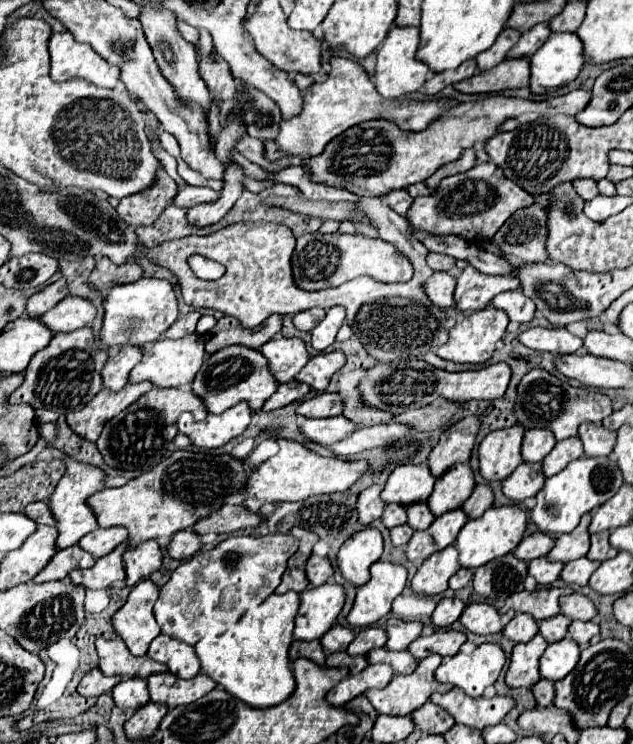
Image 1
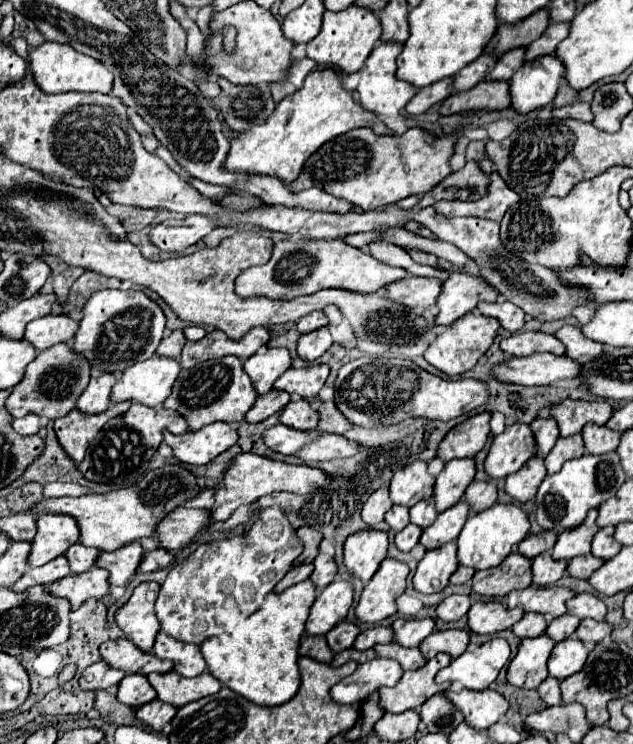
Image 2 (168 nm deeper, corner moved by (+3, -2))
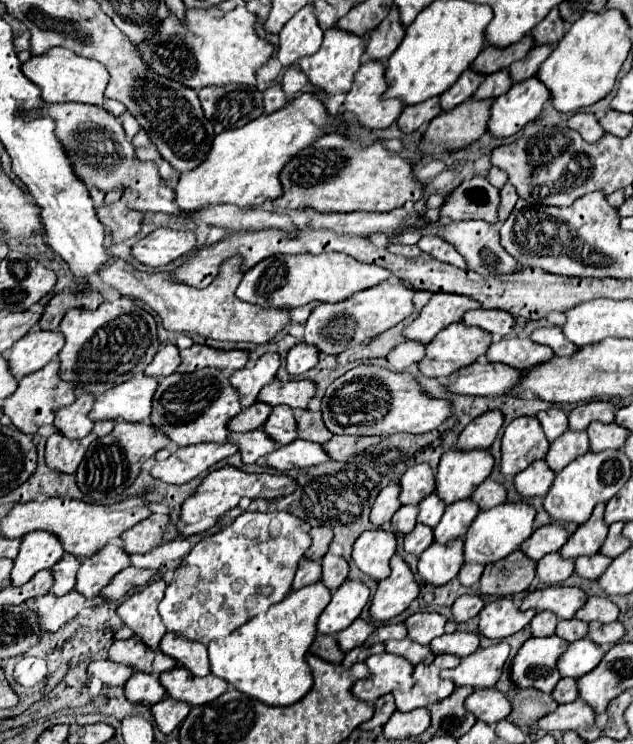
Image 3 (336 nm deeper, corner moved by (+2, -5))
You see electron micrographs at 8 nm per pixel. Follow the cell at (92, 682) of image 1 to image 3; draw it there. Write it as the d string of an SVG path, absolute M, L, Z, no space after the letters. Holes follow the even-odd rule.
M98 660L88 666L88 676L100 678L106 686L124 686L132 676L132 668L126 668L112 660Z

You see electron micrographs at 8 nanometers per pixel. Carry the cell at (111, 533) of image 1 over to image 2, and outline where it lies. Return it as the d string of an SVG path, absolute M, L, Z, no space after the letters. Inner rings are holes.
M79 543L71 545L71 547L65 551L65 557L67 557L69 567L71 567L71 575L79 575L79 573L85 573L87 569L91 569L97 555L99 555L97 549L83 547L83 545L79 545Z

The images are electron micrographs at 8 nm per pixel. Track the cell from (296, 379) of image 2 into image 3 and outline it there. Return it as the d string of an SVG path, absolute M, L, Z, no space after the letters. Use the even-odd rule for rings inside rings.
M272 380L260 390L258 400L270 406L286 404L290 408L308 408L308 402L312 400L314 394L316 384L312 380L288 380L288 382Z

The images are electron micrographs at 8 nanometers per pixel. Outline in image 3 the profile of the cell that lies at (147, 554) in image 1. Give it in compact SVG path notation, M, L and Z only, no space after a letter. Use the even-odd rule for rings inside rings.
M108 544L90 558L84 558L76 576L76 590L96 598L100 590L124 568L130 566L130 554L118 544Z

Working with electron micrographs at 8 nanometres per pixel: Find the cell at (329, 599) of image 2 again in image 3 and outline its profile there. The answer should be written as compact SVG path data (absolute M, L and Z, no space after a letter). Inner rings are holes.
M346 580L334 594L330 604L318 618L318 634L336 634L350 626L370 598L370 590L360 580Z

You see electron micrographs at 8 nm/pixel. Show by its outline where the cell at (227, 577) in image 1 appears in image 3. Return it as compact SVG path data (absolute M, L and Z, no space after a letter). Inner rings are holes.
M244 512L228 528L202 538L176 568L172 582L166 588L166 596L158 606L166 628L188 640L208 644L228 636L258 612L280 602L290 592L298 562L312 544L310 536L298 526L300 520L288 512Z

